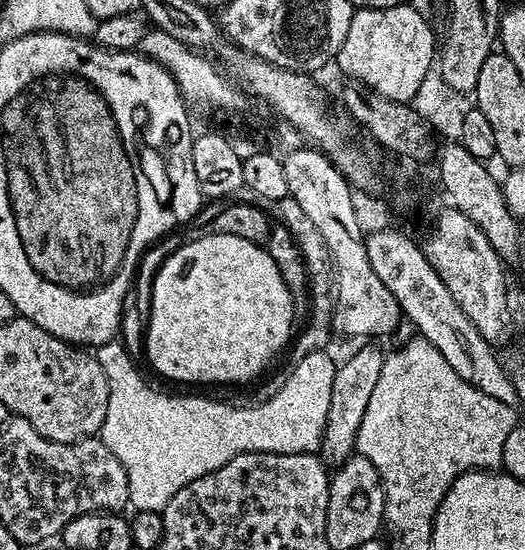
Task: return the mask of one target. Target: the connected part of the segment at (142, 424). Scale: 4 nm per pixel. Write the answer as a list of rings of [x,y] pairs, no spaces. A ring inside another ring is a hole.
[[[115,340],[97,347],[96,357],[100,368],[104,368],[108,380],[108,413],[100,437],[108,452],[124,464],[128,472],[129,505],[135,511],[161,511],[192,480],[208,476],[228,460],[248,452],[268,452],[269,454],[318,454],[322,448],[322,437],[328,420],[328,403],[332,400],[332,380],[338,366],[329,358],[326,350],[317,350],[297,359],[294,371],[281,379],[276,396],[250,406],[229,406],[226,402],[213,402],[210,398],[181,398],[178,394],[161,394],[153,390],[142,379],[140,371],[134,367],[130,354]]]

